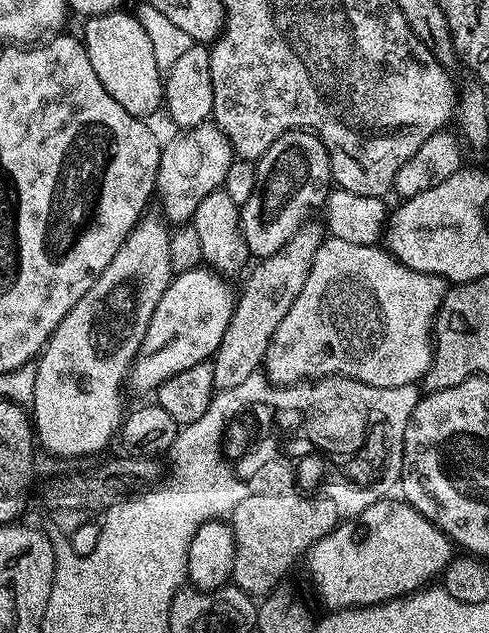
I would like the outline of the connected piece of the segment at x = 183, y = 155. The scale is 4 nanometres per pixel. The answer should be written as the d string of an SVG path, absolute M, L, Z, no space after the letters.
M211 122L186 129L168 144L166 141L159 153L159 173L155 179L161 196L163 192L162 211L166 219L175 226L188 223L197 206L201 206L205 194L222 189L232 159L231 144L223 131Z

